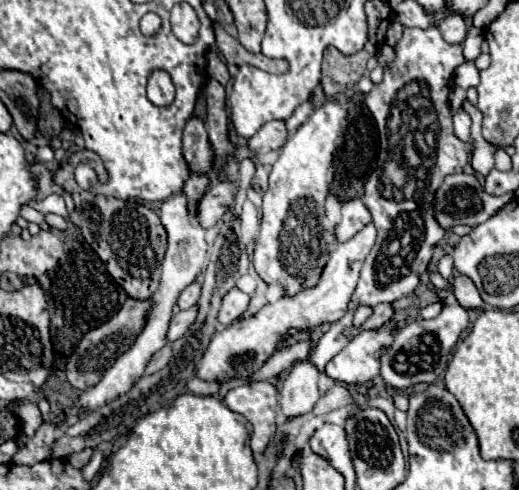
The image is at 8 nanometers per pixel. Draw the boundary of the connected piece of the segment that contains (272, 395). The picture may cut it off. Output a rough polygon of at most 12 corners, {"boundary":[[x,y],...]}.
{"boundary":[[267,381],[229,389],[223,401],[251,421],[253,453],[277,429],[277,389]]}

